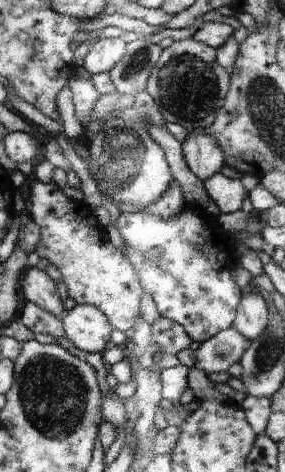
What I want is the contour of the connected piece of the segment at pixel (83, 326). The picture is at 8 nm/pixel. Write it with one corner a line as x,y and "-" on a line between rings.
75,304
62,319
66,337
85,352
99,352
107,350
109,344
109,318
102,309
95,305

